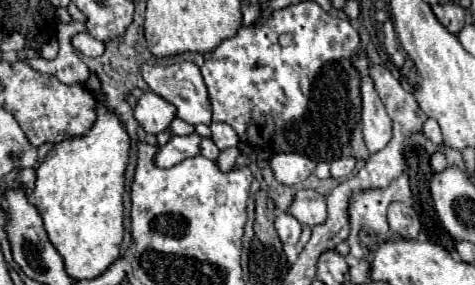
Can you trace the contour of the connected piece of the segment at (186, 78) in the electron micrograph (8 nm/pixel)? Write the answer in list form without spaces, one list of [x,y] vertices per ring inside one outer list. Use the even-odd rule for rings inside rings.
[[[183,62],[183,64],[173,64],[173,66],[147,66],[147,64],[143,64],[141,74],[143,74],[143,80],[149,84],[149,88],[155,94],[165,98],[173,106],[177,106],[177,118],[189,122],[191,126],[212,123],[208,90],[199,68],[193,62]],[[175,92],[177,92],[177,98],[175,98]]]

